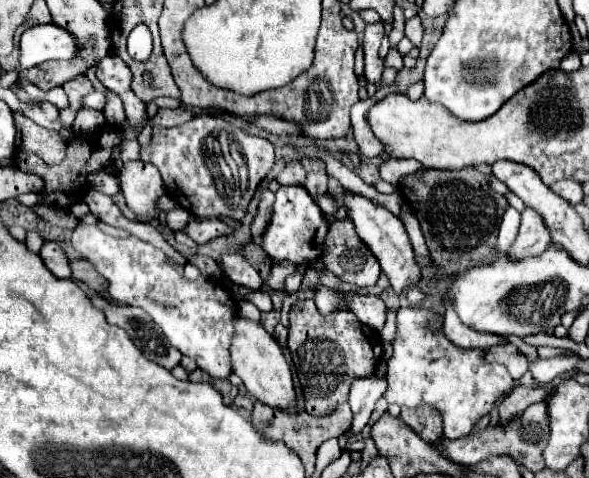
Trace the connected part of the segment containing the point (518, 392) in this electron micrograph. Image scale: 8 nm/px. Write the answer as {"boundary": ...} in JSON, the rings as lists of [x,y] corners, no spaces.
{"boundary":[[[517,385],[499,405],[499,417],[501,421],[509,421],[513,419],[515,415],[519,415],[519,411],[527,409],[529,405],[537,403],[537,401],[543,401],[547,397],[547,391],[545,387],[539,387],[539,389],[527,389],[527,387],[521,387]]]}

